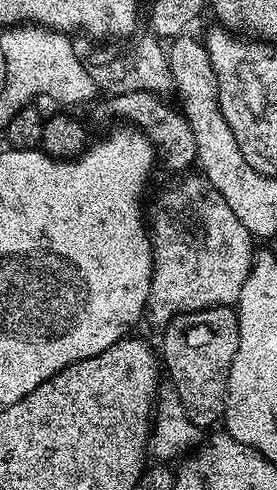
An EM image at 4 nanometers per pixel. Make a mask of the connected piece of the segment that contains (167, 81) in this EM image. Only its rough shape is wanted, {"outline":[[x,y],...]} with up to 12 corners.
{"outline":[[146,33],[134,51],[72,40],[97,90],[164,97],[175,90],[165,46]]}

